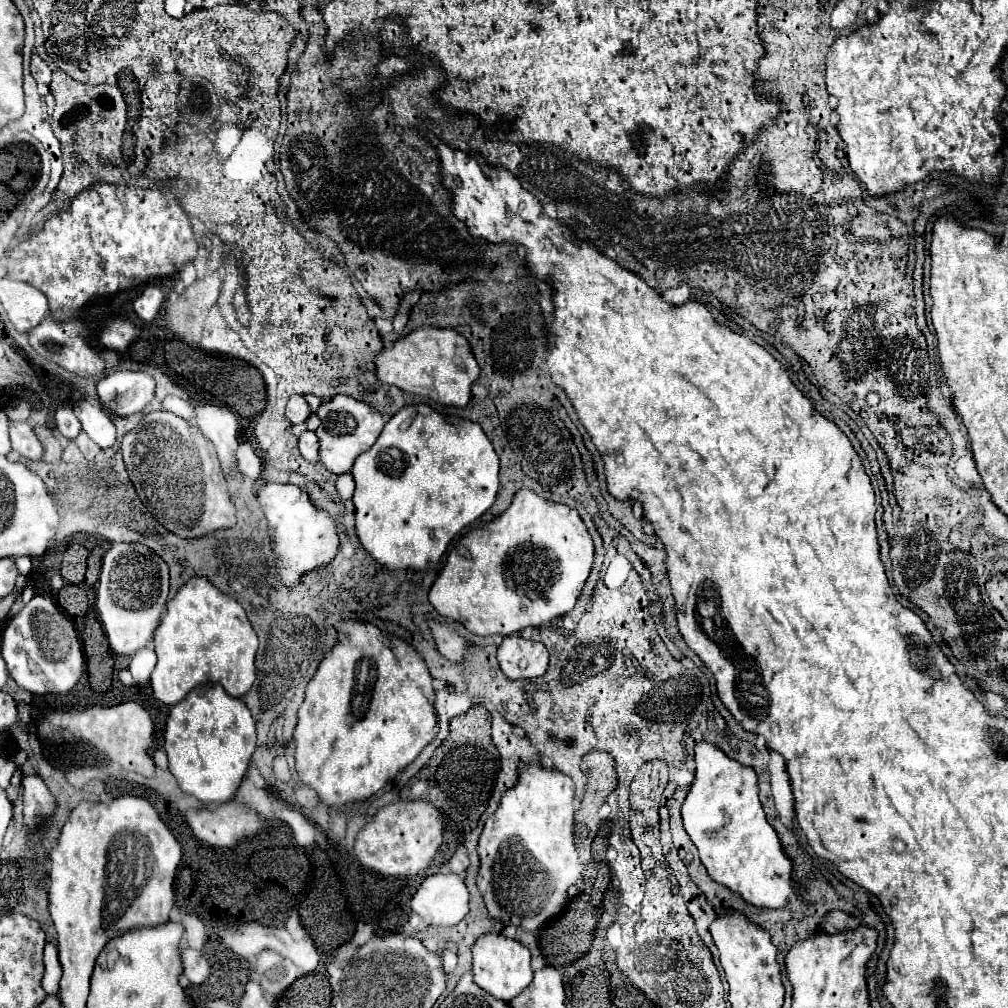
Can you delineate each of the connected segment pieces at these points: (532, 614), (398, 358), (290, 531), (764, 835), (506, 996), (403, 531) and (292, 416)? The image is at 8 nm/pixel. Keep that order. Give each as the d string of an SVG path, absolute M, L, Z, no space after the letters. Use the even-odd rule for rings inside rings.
M522 489L506 513L456 543L428 599L438 615L462 623L474 635L506 637L568 613L588 579L592 559L594 543L578 511ZM520 581L534 581L532 597L520 591L526 587Z
M420 327L394 341L390 349L378 355L378 377L386 385L394 385L406 393L422 395L438 405L466 407L472 393L472 385L480 375L480 367L474 359L470 343L464 335L452 329Z
M268 483L258 491L258 501L268 519L268 533L274 541L274 553L278 559L280 579L292 587L304 571L330 563L338 549L338 531L334 519L326 511L316 509L306 491L296 485Z
M698 741L694 753L696 777L682 805L682 819L710 877L760 909L786 909L792 915L806 913L804 889L792 879L792 859L764 817L754 769L730 759L708 741Z
M482 935L472 947L472 955L474 955L472 963L474 983L500 1001L508 1003L512 997L522 993L532 981L530 951L528 947L524 947L514 939L508 939L504 935Z
M408 405L384 425L372 449L356 457L352 477L356 483L352 497L356 505L356 537L362 547L386 569L424 571L440 561L454 533L494 505L498 493L498 455L478 423L440 415L428 405Z
M292 395L288 399L288 405L286 405L286 419L290 423L304 423L310 415L310 407L306 403L306 399L302 395Z

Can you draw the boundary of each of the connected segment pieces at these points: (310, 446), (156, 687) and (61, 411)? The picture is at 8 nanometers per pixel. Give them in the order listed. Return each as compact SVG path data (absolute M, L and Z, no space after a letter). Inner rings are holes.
M304 431L298 437L298 451L306 461L318 461L318 437L312 431Z
M192 577L178 595L168 601L162 623L154 633L158 665L152 673L152 691L158 701L174 705L178 699L208 677L220 683L230 695L242 697L256 679L254 655L258 637L252 629L244 607L218 591L206 577Z
M58 407L56 413L54 413L54 419L56 419L58 431L68 439L76 439L78 433L82 431L80 421L78 421L78 417L74 415L74 411L70 407Z

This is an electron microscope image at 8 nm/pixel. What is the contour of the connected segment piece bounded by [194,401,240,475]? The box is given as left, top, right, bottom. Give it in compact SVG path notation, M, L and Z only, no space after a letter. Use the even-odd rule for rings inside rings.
M202 401L194 407L196 425L214 443L224 475L228 475L238 447L238 415L230 407L214 401Z

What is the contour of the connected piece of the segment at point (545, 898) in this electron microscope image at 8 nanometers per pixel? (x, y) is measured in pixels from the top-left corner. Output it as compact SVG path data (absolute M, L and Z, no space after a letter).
M520 763L520 779L518 785L508 789L502 795L500 807L492 813L482 829L478 841L478 857L480 857L480 871L478 871L478 889L484 897L486 909L492 919L500 921L502 925L514 925L530 933L538 933L548 919L560 915L566 903L570 901L576 883L580 879L578 867L578 853L574 847L574 783L552 769L544 769L540 765L526 765Z

